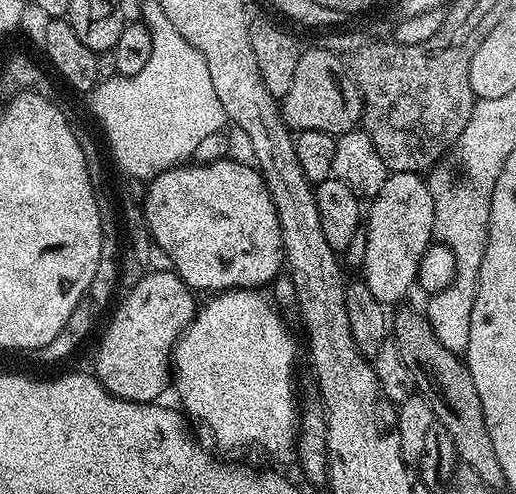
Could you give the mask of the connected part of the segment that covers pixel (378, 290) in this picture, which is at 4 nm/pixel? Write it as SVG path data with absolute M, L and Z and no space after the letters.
M393 173L383 187L383 191L372 198L367 209L367 220L363 225L363 241L365 237L365 258L361 265L365 268L363 280L371 295L379 299L379 303L392 307L409 288L415 285L420 271L421 257L431 244L433 231L433 196L428 184L415 173Z

